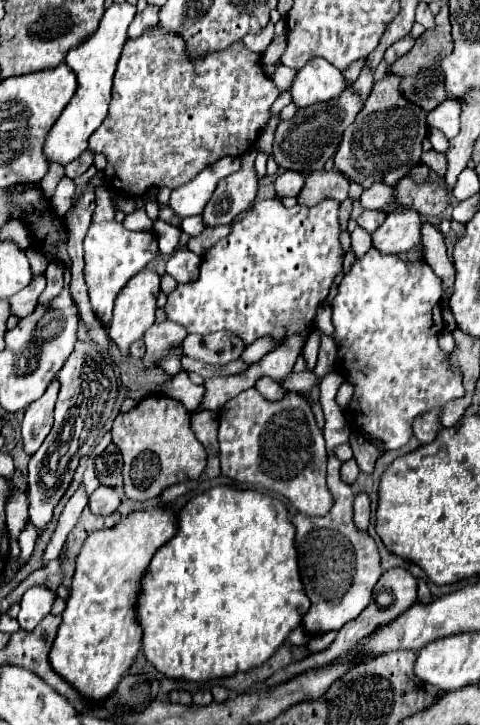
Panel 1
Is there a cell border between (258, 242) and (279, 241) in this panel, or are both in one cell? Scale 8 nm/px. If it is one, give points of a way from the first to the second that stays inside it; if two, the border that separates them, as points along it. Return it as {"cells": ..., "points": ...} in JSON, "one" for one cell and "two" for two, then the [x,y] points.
{"cells":"one","points":[[264,247]]}

